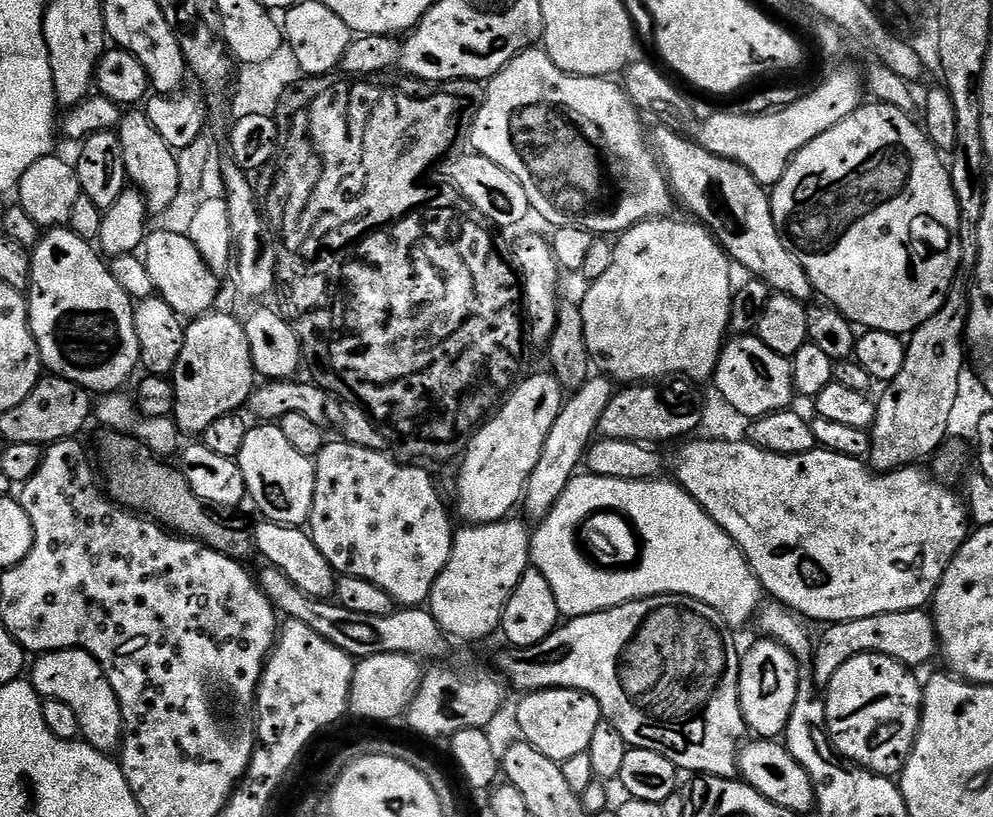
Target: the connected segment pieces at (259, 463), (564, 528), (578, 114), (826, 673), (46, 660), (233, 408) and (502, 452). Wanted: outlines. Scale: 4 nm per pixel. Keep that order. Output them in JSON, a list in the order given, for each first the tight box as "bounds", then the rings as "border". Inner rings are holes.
[{"bounds":[238,422,316,526],"border":[[[260,422],[249,427],[246,442],[242,442],[238,463],[248,487],[248,496],[256,503],[265,521],[293,526],[307,525],[314,502],[316,466],[313,457],[298,454],[298,450],[290,446],[279,423]]]},{"bounds":[530,474,762,630],"border":[[[577,474],[566,486],[566,490],[562,490],[562,498],[558,498],[558,502],[550,510],[548,517],[537,527],[540,529],[537,532],[535,529],[530,540],[531,563],[544,575],[546,582],[550,582],[550,590],[554,590],[554,602],[558,602],[561,617],[571,618],[594,614],[607,608],[617,608],[631,600],[645,600],[647,596],[689,596],[695,600],[701,600],[706,602],[706,606],[718,610],[718,614],[733,630],[739,630],[752,615],[752,619],[757,615],[758,609],[761,607],[760,596],[762,597],[760,580],[752,573],[752,567],[748,565],[742,549],[712,521],[710,514],[706,514],[706,510],[690,493],[685,492],[679,484],[671,479],[668,479],[669,481],[664,479],[623,480],[622,478]]]},{"bounds":[470,46,674,234],"border":[[[533,46],[527,48],[525,52],[519,52],[497,76],[493,76],[491,80],[487,81],[484,105],[482,110],[478,110],[476,120],[472,124],[470,148],[472,144],[471,151],[475,155],[490,158],[490,162],[494,162],[494,166],[502,166],[502,170],[506,170],[506,174],[514,174],[514,178],[518,178],[518,182],[522,182],[522,190],[526,190],[526,198],[531,211],[535,215],[537,212],[542,219],[549,220],[552,226],[556,228],[578,226],[593,234],[612,234],[608,232],[623,234],[644,220],[658,220],[667,217],[671,213],[668,211],[671,210],[672,204],[674,205],[672,188],[668,185],[668,178],[665,176],[663,168],[660,167],[659,159],[646,132],[644,136],[644,124],[640,119],[642,119],[641,113],[615,79],[603,76],[572,76],[569,72],[564,72],[558,66],[554,66],[554,62],[547,52]]]},{"bounds":[811,609,938,686],"border":[[[925,609],[895,611],[892,614],[874,614],[874,618],[854,618],[850,622],[829,624],[823,629],[824,637],[818,640],[814,650],[811,679],[817,685],[826,686],[850,658],[863,652],[890,656],[908,668],[926,663],[938,652],[935,620]]]},{"bounds":[30,648,124,753],"border":[[[67,648],[37,655],[30,664],[30,683],[41,697],[66,702],[78,714],[80,736],[99,752],[115,753],[124,739],[124,719],[118,698],[102,666],[81,648]]]},{"bounds":[172,311,256,435],"border":[[[220,311],[195,317],[185,327],[182,352],[172,375],[175,386],[172,416],[185,435],[201,435],[217,418],[239,411],[256,388],[252,348],[243,323]]]},{"bounds":[456,370,566,524],"border":[[[544,370],[537,376],[525,375],[507,399],[499,405],[495,415],[485,419],[480,429],[470,437],[462,453],[464,465],[460,468],[460,481],[456,484],[456,508],[465,516],[468,524],[493,524],[505,519],[511,513],[508,511],[515,504],[517,507],[521,503],[530,474],[534,466],[538,466],[538,458],[542,458],[546,434],[550,434],[550,426],[554,426],[554,418],[558,418],[565,399],[566,389],[560,385],[560,379],[552,375],[551,371]]]}]

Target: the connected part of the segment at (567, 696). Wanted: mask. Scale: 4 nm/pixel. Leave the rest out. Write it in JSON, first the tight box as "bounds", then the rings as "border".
{"bounds":[516,688,602,762],"border":[[[547,688],[521,695],[519,699],[516,724],[524,735],[521,736],[523,743],[534,746],[534,750],[557,762],[587,752],[590,738],[594,738],[594,730],[598,730],[602,719],[600,707],[593,696],[573,688]]]}

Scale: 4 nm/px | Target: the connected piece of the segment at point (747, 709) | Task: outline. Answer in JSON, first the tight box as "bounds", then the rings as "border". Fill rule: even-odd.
{"bounds":[740,638,802,738],"border":[[[760,638],[760,641],[740,658],[740,705],[745,725],[757,737],[780,738],[785,735],[790,714],[794,710],[796,695],[802,683],[801,665],[792,651],[777,640]]]}

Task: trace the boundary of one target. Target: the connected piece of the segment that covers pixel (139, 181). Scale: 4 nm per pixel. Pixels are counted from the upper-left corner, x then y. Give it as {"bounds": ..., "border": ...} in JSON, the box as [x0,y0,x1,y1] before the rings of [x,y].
{"bounds":[118,110,181,213],"border":[[[132,110],[123,117],[118,129],[122,142],[122,158],[126,158],[126,170],[129,181],[144,193],[148,201],[149,213],[164,212],[176,196],[181,195],[180,179],[178,178],[178,162],[176,152],[162,139],[162,134],[154,130],[147,111]]]}

